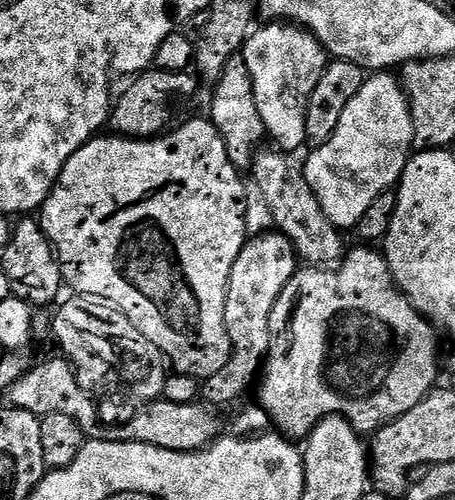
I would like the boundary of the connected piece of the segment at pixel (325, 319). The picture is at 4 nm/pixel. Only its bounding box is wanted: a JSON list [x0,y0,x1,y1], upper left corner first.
[257,249,439,440]

